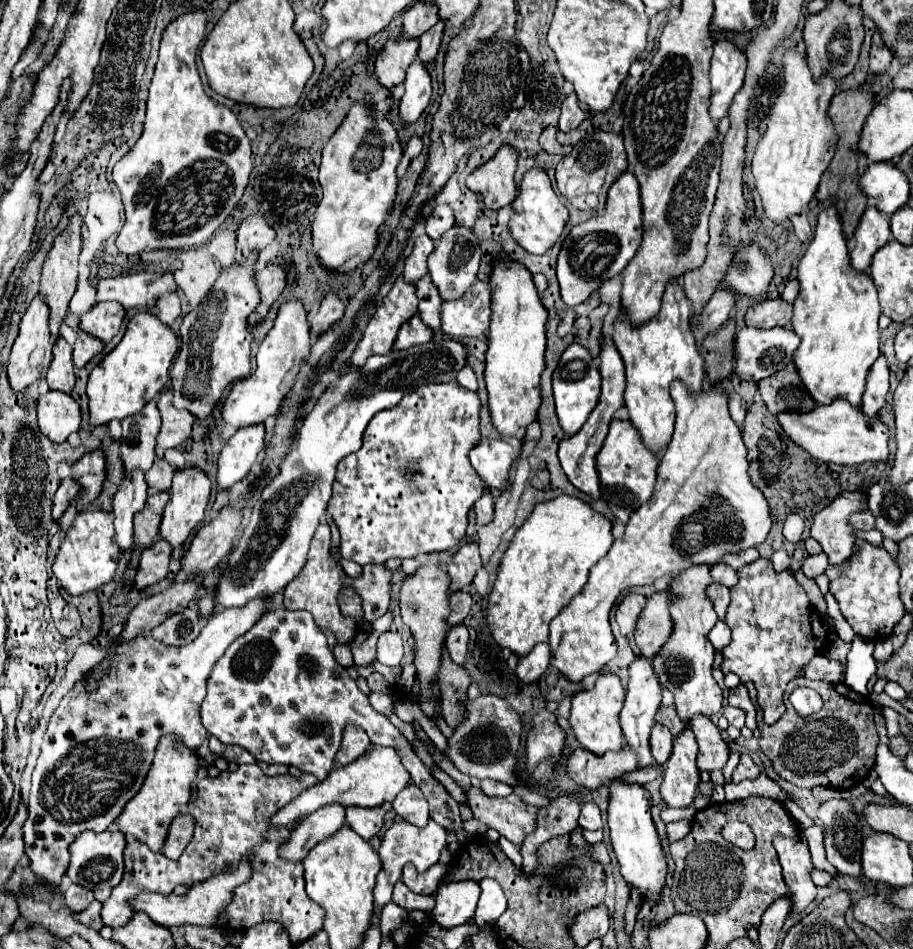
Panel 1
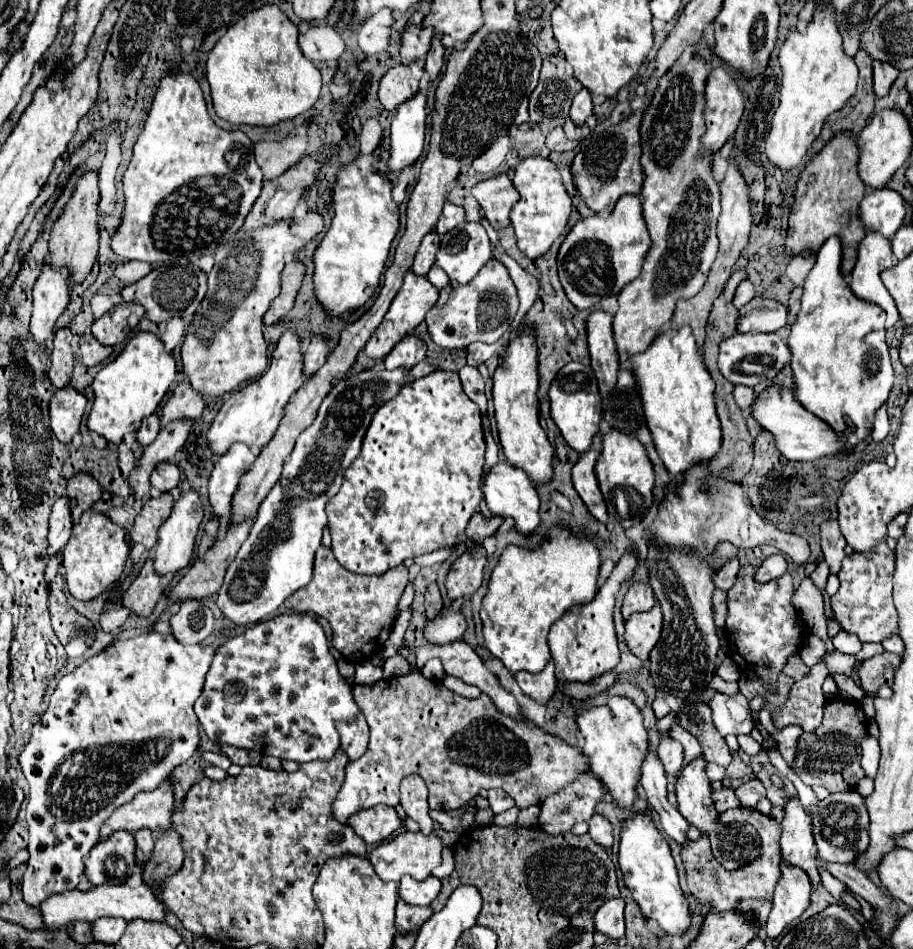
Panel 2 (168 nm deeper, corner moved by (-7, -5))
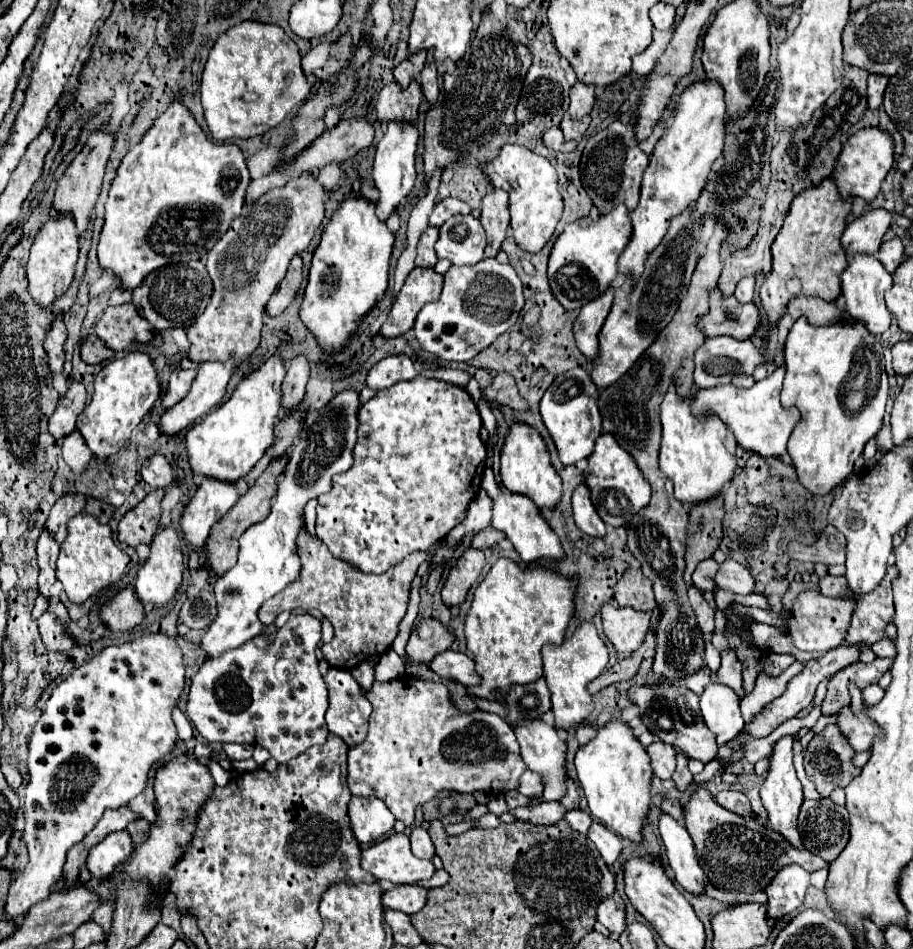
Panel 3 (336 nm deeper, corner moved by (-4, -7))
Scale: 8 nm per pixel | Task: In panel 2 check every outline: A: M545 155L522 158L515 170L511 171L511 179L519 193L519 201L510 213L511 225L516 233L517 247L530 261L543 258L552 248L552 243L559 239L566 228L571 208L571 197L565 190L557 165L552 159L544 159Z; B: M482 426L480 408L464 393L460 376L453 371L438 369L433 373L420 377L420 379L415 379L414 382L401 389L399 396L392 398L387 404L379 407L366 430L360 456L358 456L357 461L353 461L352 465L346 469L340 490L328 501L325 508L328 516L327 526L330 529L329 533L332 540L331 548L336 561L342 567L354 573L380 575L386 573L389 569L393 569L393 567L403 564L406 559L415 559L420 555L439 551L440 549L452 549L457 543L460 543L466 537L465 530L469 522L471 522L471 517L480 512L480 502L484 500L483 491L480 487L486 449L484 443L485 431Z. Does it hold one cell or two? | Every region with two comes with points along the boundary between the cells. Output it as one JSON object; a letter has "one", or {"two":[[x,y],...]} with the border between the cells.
{"A":"one","B":"one"}

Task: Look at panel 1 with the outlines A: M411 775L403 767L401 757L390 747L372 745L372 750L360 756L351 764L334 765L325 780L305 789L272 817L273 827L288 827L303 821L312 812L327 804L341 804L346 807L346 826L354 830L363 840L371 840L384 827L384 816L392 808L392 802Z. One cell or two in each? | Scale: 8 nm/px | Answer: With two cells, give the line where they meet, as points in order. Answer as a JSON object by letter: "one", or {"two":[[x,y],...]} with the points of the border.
{"A":{"two":[[391,803],[386,802],[373,806],[348,805],[346,807]]}}

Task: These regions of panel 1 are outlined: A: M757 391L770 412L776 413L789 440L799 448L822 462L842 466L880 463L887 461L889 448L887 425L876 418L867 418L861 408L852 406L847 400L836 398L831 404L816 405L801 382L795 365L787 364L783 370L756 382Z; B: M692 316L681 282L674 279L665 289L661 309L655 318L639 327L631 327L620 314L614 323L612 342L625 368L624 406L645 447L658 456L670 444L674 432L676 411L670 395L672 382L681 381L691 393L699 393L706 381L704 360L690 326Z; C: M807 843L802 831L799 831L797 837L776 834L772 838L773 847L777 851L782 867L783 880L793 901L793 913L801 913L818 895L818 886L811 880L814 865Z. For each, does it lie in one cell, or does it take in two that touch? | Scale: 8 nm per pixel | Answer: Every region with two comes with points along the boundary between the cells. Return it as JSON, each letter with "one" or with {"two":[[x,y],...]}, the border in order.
{"A":{"two":[[816,406],[809,411],[795,412],[783,410],[776,413]]},"B":"one","C":"one"}

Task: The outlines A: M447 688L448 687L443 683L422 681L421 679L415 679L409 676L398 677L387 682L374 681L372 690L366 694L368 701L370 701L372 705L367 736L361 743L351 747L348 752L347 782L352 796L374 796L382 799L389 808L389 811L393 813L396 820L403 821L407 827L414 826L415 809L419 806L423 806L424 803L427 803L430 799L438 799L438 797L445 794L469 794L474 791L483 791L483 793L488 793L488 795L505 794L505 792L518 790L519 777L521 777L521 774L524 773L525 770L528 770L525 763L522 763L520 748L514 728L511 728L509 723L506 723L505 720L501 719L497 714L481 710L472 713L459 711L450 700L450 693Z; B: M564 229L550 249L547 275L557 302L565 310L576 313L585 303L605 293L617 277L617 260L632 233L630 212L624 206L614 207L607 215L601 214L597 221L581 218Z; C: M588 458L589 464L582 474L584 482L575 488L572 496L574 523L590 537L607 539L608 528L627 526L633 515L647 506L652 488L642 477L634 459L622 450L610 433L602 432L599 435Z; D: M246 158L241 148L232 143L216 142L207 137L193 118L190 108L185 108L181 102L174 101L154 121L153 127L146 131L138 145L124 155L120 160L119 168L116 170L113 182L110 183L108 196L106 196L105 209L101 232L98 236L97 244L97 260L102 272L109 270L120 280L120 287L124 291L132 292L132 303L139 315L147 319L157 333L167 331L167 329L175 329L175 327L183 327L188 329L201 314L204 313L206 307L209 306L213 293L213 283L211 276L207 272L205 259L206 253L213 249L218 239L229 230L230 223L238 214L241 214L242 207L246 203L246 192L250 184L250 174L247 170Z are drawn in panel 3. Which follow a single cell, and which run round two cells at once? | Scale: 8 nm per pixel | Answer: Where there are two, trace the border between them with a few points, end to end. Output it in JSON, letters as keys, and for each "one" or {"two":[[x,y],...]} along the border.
{"A":"one","B":"one","C":{"two":[[584,481],[589,491],[591,505],[607,528]]},"D":{"two":[[202,260],[191,259],[181,262],[170,262],[157,267],[131,291]]}}

